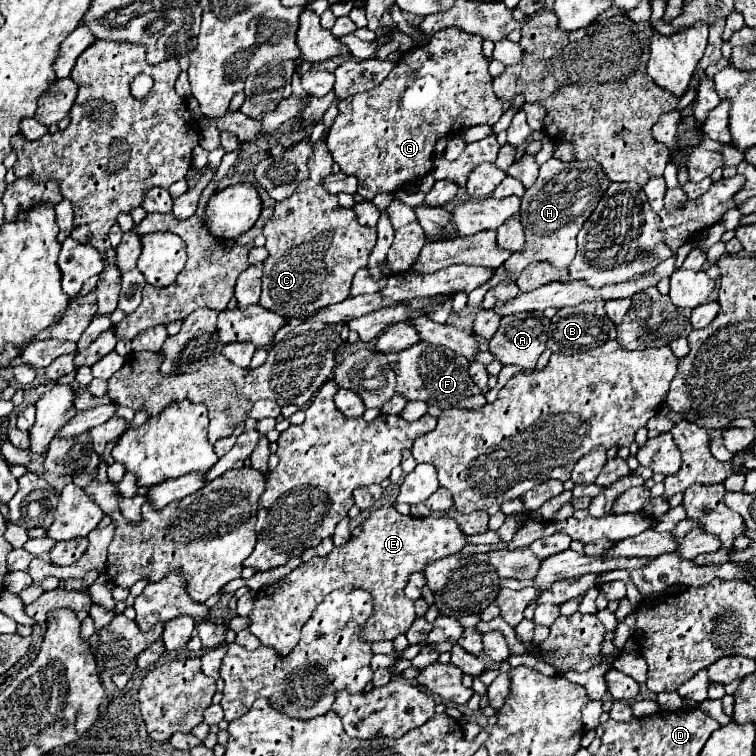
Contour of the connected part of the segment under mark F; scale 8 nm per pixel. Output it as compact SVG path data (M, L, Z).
M419 342L407 350L387 354L391 368L397 376L395 392L407 400L421 400L429 406L439 406L441 410L447 408L465 408L465 410L479 410L487 404L483 392L473 384L469 376L469 362L467 358L455 354L443 346L431 346L429 342Z

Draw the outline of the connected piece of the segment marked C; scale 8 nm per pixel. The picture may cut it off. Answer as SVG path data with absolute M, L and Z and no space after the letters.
M331 104L331 108L323 116L325 132L323 132L321 140L315 142L315 150L309 158L309 172L311 172L309 178L299 184L299 188L293 192L293 196L275 204L271 218L265 222L265 228L263 228L263 236L267 238L265 248L269 250L269 258L263 262L265 264L263 292L261 292L259 304L271 312L281 314L283 318L303 318L319 308L343 302L349 296L355 272L359 268L367 266L369 254L377 240L377 230L369 228L369 226L361 226L355 218L355 212L341 208L337 196L329 194L323 186L323 178L327 174L331 174L331 166L333 166L333 158L325 146L325 136L329 132L329 128L333 126L335 116L337 116L337 106Z

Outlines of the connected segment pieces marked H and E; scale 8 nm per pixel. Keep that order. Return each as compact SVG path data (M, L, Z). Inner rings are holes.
M551 158L541 166L537 182L521 198L521 222L525 226L525 246L521 252L513 252L505 262L509 272L507 280L515 280L521 270L531 262L551 262L557 268L567 268L577 250L577 234L585 220L591 216L605 188L611 184L603 168L593 160L585 162L561 162Z
M391 504L373 510L361 528L363 528L359 534L361 542L345 542L343 546L333 548L331 554L325 558L311 558L309 562L295 568L279 584L269 586L265 594L261 590L263 624L259 624L259 616L257 616L257 606L259 606L259 592L257 592L253 610L249 614L251 620L249 630L261 640L261 644L275 648L281 656L287 656L299 642L299 632L307 622L307 618L311 618L317 604L323 602L323 598L329 592L341 586L355 586L373 594L375 612L369 618L363 636L371 642L395 640L395 636L405 634L415 620L413 600L409 600L403 594L409 574L423 572L423 568L431 560L441 560L445 556L451 556L467 544L465 534L459 530L453 518L403 516ZM267 596L271 598L273 604L269 608L267 608Z

